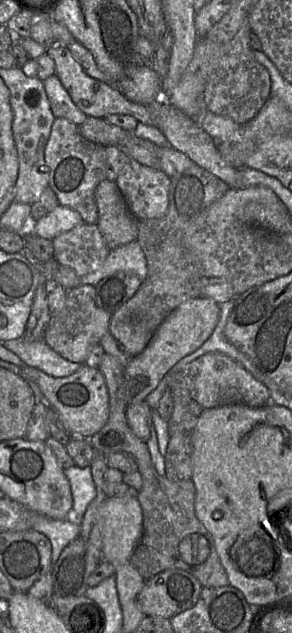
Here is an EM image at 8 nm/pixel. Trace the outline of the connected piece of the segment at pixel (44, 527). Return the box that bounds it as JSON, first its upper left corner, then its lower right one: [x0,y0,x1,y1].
[32,514,80,567]

